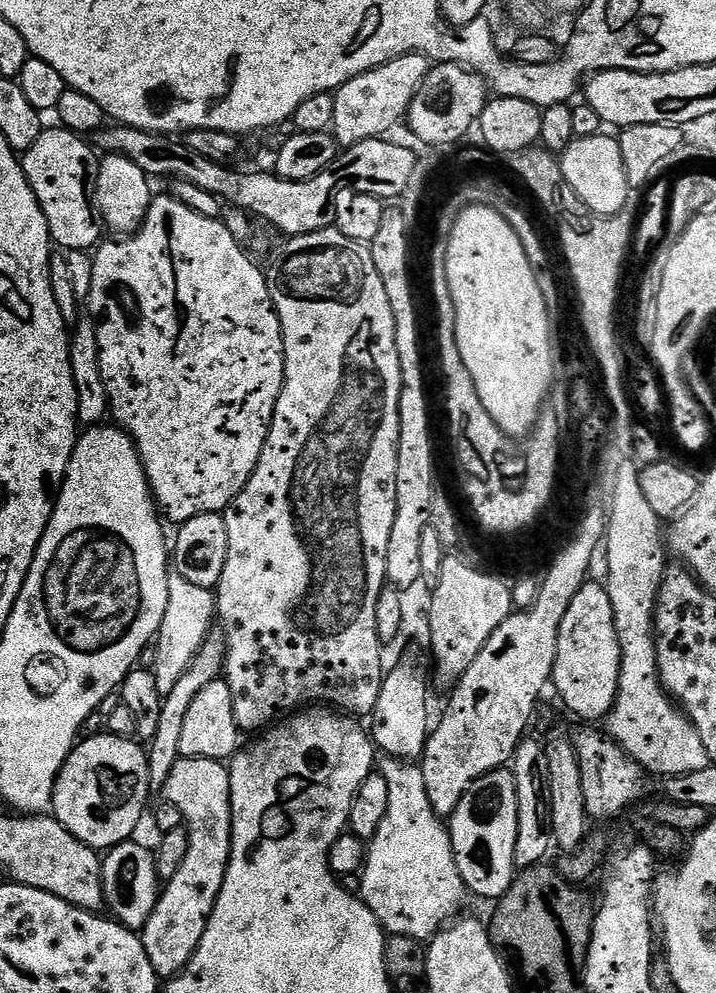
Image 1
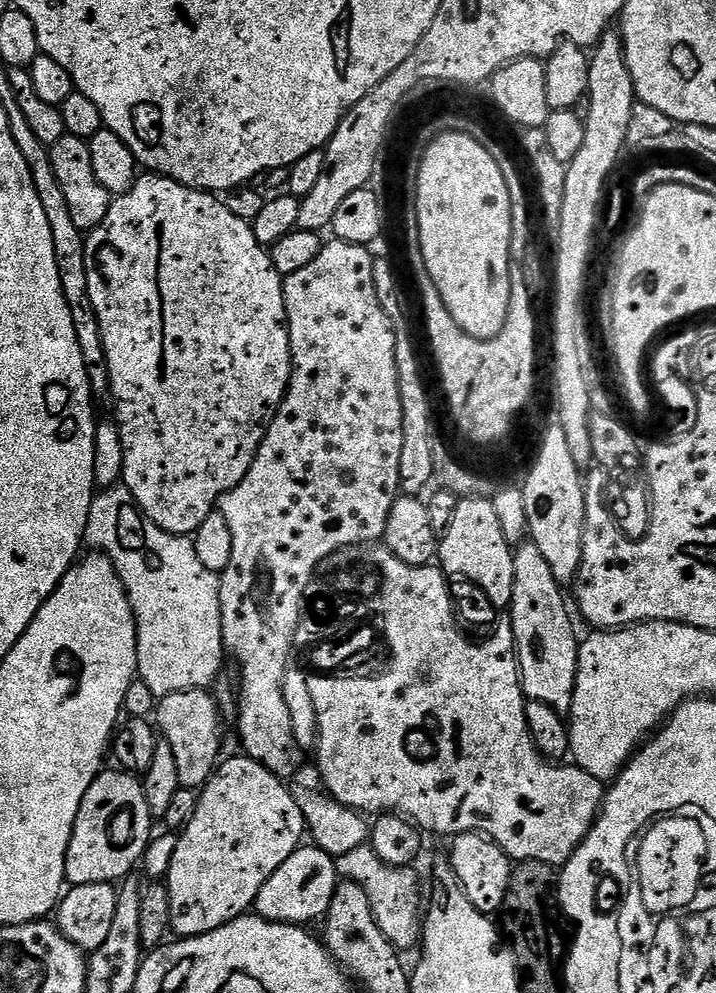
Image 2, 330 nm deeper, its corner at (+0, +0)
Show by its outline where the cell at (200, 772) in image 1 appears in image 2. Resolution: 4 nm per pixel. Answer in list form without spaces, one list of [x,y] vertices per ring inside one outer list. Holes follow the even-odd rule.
[[[237,754],[237,756],[232,756],[227,760],[228,757],[217,767],[212,777],[204,784],[204,787],[199,789],[196,797],[196,809],[193,816],[179,833],[174,858],[170,858],[170,870],[166,877],[166,883],[170,894],[171,931],[173,933],[177,932],[175,935],[180,938],[201,936],[210,930],[218,930],[218,926],[226,926],[226,922],[237,920],[239,916],[245,915],[255,905],[259,891],[262,890],[262,886],[266,885],[270,876],[282,866],[286,859],[290,858],[295,851],[298,851],[306,840],[304,815],[302,810],[298,810],[298,802],[292,797],[291,787],[281,777],[276,776],[270,770],[266,770],[266,766],[254,762],[249,756]]]

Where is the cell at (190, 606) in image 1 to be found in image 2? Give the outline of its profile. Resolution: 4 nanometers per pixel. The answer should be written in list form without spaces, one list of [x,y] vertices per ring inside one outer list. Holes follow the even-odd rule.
[[[113,486],[97,491],[92,498],[90,506],[90,514],[86,522],[86,530],[84,531],[84,544],[89,549],[95,550],[97,553],[103,554],[110,558],[110,562],[114,566],[114,570],[118,574],[118,578],[122,582],[122,586],[126,590],[126,594],[130,598],[130,606],[132,613],[136,619],[136,670],[138,673],[139,683],[144,683],[156,698],[161,696],[169,696],[175,692],[185,692],[186,690],[194,690],[195,688],[211,689],[215,685],[217,676],[221,675],[220,668],[226,661],[226,653],[224,651],[224,639],[222,638],[222,610],[220,609],[220,578],[219,575],[210,570],[206,570],[206,566],[202,566],[202,561],[198,559],[198,553],[194,551],[191,539],[187,536],[175,536],[166,530],[162,530],[154,522],[150,522],[150,518],[146,518],[146,514],[136,505],[134,494],[130,494],[130,490],[123,486]]]

